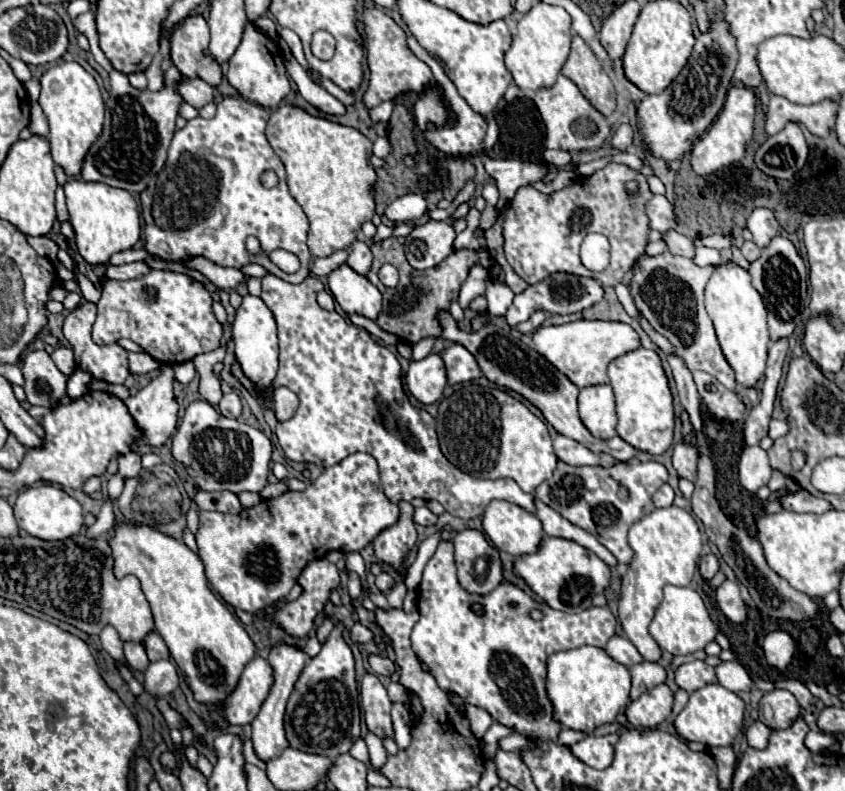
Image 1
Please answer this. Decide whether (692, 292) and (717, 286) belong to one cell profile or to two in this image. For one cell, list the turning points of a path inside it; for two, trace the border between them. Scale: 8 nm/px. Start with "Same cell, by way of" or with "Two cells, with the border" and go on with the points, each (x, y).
Two cells, with the border (718, 265), (711, 279), (707, 282), (704, 303), (708, 315), (711, 317), (721, 350), (729, 366)

